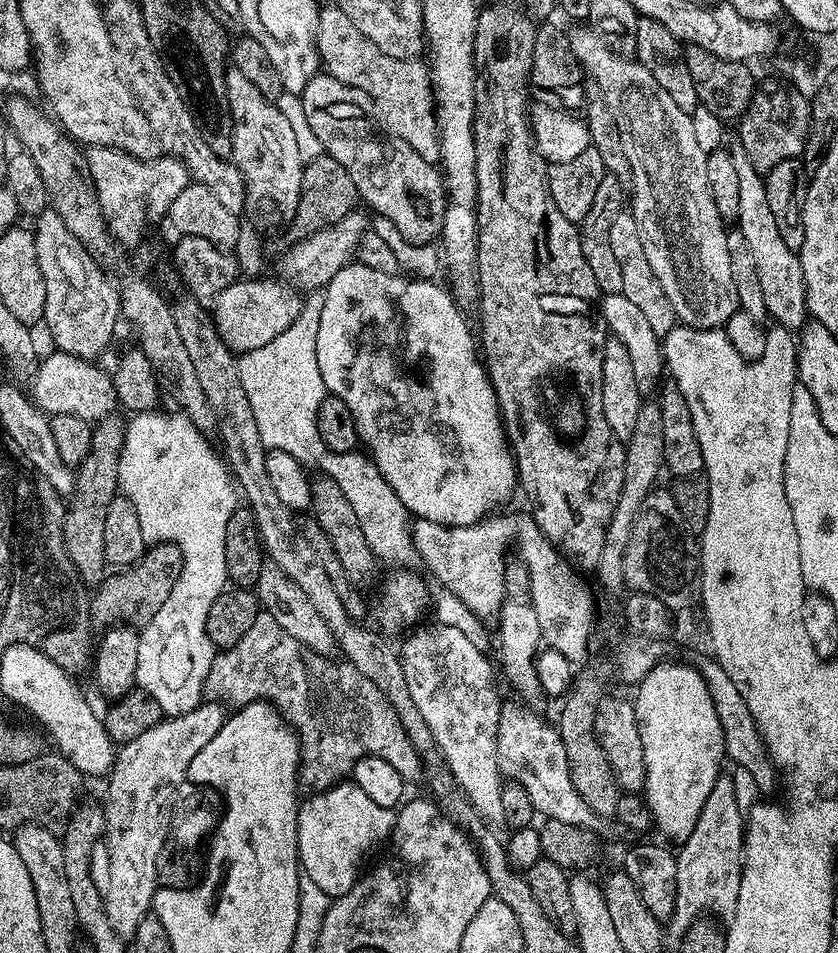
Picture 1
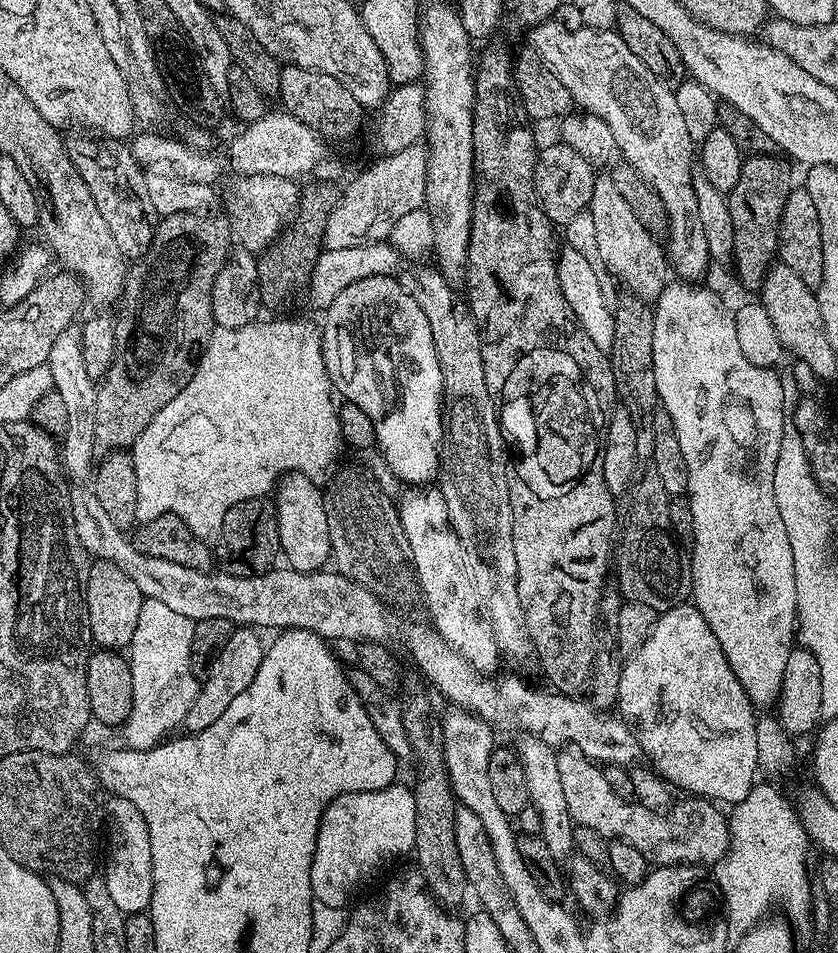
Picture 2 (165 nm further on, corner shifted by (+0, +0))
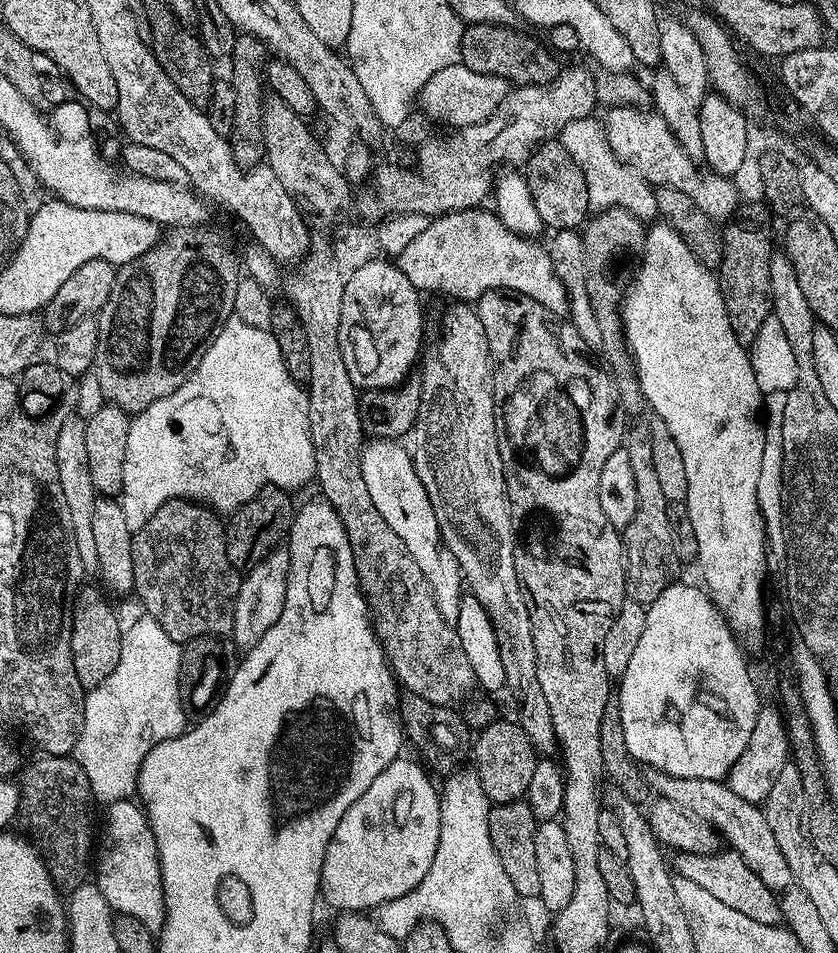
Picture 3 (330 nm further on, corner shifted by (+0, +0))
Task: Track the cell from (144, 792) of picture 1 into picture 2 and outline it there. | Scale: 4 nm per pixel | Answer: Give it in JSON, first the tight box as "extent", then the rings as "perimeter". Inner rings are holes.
{"extent":[183,626,266,732],"perimeter":[[[251,626],[237,627],[219,652],[212,657],[207,669],[208,677],[203,677],[200,692],[194,698],[190,710],[186,714],[183,727],[188,732],[201,732],[210,726],[210,722],[218,722],[222,710],[230,707],[230,702],[254,682],[254,674],[258,674],[258,666],[262,666],[262,658],[266,647],[265,641],[260,641],[261,633]]]}

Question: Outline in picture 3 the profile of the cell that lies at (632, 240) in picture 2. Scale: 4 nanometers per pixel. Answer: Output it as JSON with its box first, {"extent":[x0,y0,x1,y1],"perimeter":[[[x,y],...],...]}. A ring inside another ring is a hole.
{"extent":[559,116,658,222],"perimeter":[[[587,116],[578,118],[578,122],[569,122],[559,134],[560,144],[566,146],[566,154],[574,158],[578,170],[586,178],[588,191],[588,206],[593,213],[601,212],[604,208],[625,208],[639,220],[652,222],[658,216],[658,202],[655,201],[656,188],[638,174],[626,162],[622,162],[610,150],[610,142],[606,138],[606,130],[599,119]]]}

